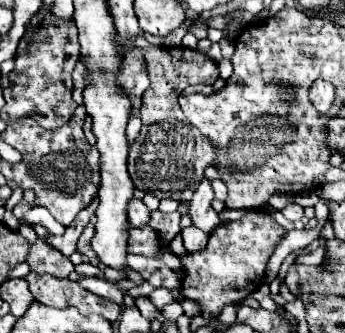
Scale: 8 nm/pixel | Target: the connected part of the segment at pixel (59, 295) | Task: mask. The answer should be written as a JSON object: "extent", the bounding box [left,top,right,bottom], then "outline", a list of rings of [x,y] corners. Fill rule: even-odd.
{"extent":[24,271,112,315],"outline":[[[30,271],[24,277],[30,285],[30,291],[38,303],[44,303],[48,307],[76,307],[82,315],[100,313],[104,305],[112,307],[110,303],[104,303],[98,295],[82,289],[76,281],[70,279],[58,279],[52,275],[36,275]]]}

